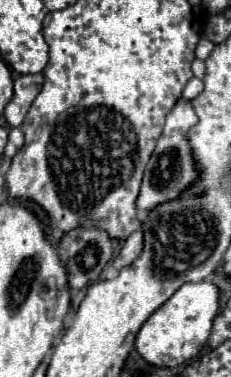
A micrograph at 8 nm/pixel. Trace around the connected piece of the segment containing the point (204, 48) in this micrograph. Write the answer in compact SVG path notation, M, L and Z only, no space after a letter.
M201 37L196 46L196 58L200 58L200 60L206 60L206 58L210 56L210 52L212 52L212 48L214 47L214 43L205 37Z

